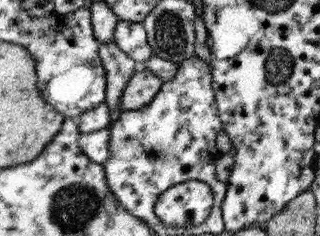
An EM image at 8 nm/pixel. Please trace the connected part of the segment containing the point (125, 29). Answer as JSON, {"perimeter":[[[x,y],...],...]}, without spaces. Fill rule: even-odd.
{"perimeter":[[[120,20],[118,29],[115,31],[114,44],[122,48],[138,65],[150,61],[150,58],[154,56],[151,44],[147,40],[146,28],[143,27],[142,22]]]}

